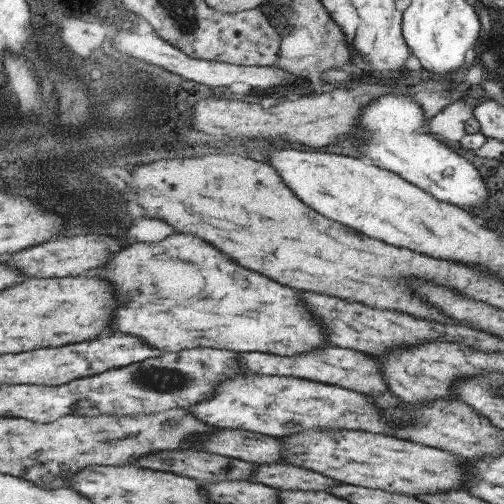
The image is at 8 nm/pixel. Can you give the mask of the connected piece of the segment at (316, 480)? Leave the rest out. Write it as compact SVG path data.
M287 463L259 465L249 481L263 483L271 488L277 488L277 490L293 492L325 492L329 488L341 484L329 476Z

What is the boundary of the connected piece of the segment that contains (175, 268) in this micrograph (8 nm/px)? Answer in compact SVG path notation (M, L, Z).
M175 234L161 242L132 243L116 251L105 266L105 278L113 286L119 306L113 312L111 328L115 333L133 334L163 352L181 352L187 348L221 348L233 352L273 352L274 355L299 356L317 346L329 346L321 322L305 310L299 294L279 282L241 268L215 246L195 236Z

